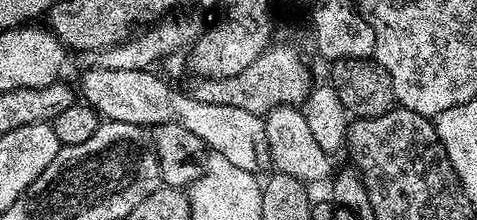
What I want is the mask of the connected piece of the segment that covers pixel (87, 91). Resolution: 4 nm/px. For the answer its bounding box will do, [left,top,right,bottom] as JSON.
[78,68,272,174]

